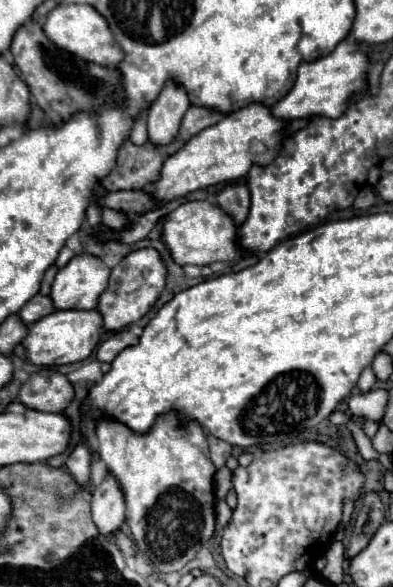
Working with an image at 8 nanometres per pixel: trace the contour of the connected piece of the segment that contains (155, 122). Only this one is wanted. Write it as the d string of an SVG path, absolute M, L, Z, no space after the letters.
M172 79L166 81L158 99L148 113L148 139L154 145L168 145L176 139L180 121L188 111L190 101L186 91Z

